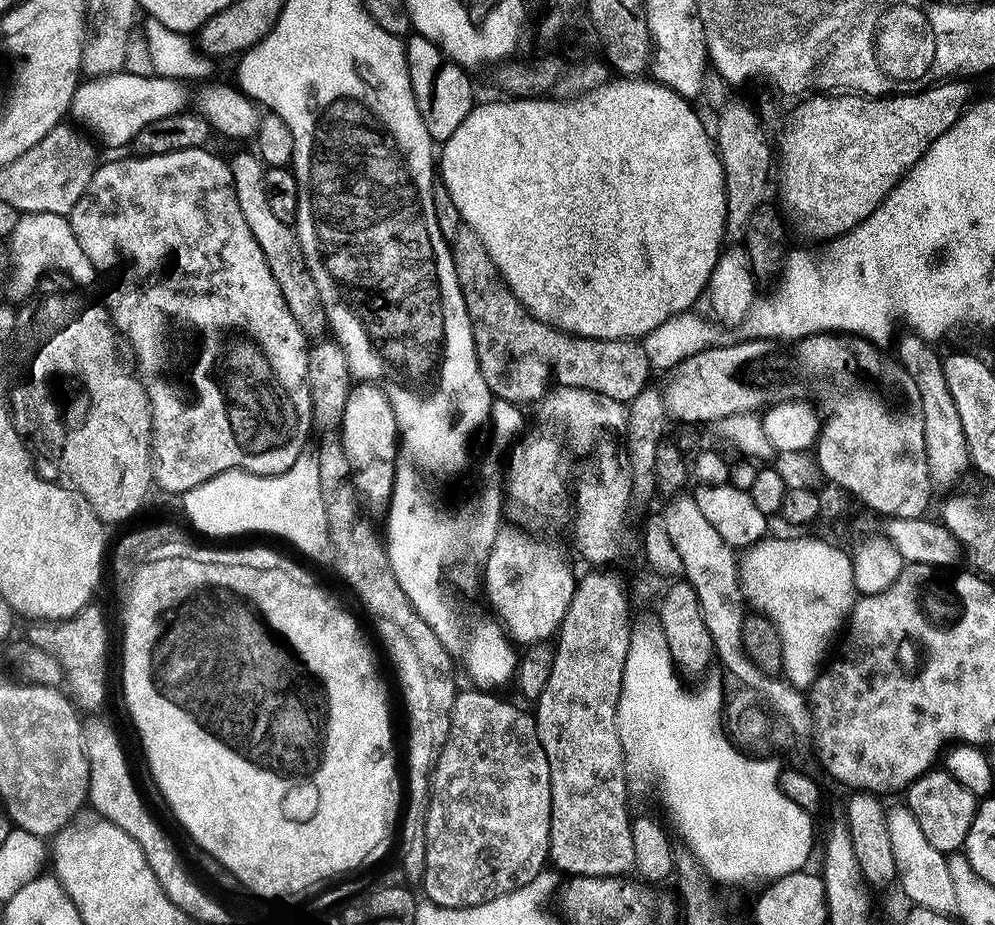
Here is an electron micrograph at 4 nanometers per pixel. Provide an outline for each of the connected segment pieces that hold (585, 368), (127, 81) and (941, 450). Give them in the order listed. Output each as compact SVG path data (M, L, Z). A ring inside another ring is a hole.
M460 227L450 247L458 282L464 289L467 313L470 314L478 366L495 399L532 406L556 383L596 391L607 398L627 402L649 387L648 371L653 371L654 366L648 361L643 343L632 338L590 339L550 327L526 311L501 281L486 246L482 246L482 238L478 238L475 230Z
M126 70L113 76L88 78L74 90L70 116L100 144L102 142L108 148L124 148L131 145L144 128L151 128L154 122L170 118L189 107L190 96L188 100L188 92L180 84L184 85L179 79L167 75L139 76Z
M915 334L907 335L897 342L895 355L920 392L920 415L924 417L928 474L933 485L952 484L964 471L969 471L968 443L964 441L964 431L956 418L954 404L948 393L941 357L936 357L936 352L932 349L935 347L929 341Z

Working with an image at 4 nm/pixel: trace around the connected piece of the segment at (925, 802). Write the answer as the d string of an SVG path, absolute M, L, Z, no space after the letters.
M929 770L908 785L906 807L914 816L914 821L918 822L923 837L934 846L935 850L943 854L958 852L963 849L964 839L970 830L970 822L976 813L978 802L972 791L963 788L947 771L936 771Z

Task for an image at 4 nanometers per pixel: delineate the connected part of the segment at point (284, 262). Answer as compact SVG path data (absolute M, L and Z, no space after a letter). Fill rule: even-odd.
M255 151L240 152L231 157L232 185L236 190L238 204L242 206L242 216L246 218L246 226L250 226L250 234L254 234L254 242L262 249L266 258L266 266L270 266L270 274L274 274L274 282L278 282L278 290L282 290L282 298L286 298L286 306L290 314L294 314L294 322L309 338L320 338L329 331L326 318L326 306L322 306L322 294L318 294L318 282L314 282L314 274L310 274L310 266L306 266L306 254L302 254L300 240L296 237L295 227L282 222L274 214L277 205L266 198L266 165Z

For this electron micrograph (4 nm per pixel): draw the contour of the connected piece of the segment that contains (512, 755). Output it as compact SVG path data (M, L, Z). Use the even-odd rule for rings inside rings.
M475 686L457 691L454 708L450 710L449 730L446 742L440 747L436 756L436 765L432 767L430 791L428 794L428 813L426 814L426 866L422 887L427 903L446 906L447 908L473 908L479 904L490 902L499 896L510 894L522 886L526 886L535 876L545 871L548 857L548 834L552 799L550 798L550 762L546 762L546 754L540 751L540 743L536 738L536 721L520 708L515 708L508 700L492 690L481 690Z

